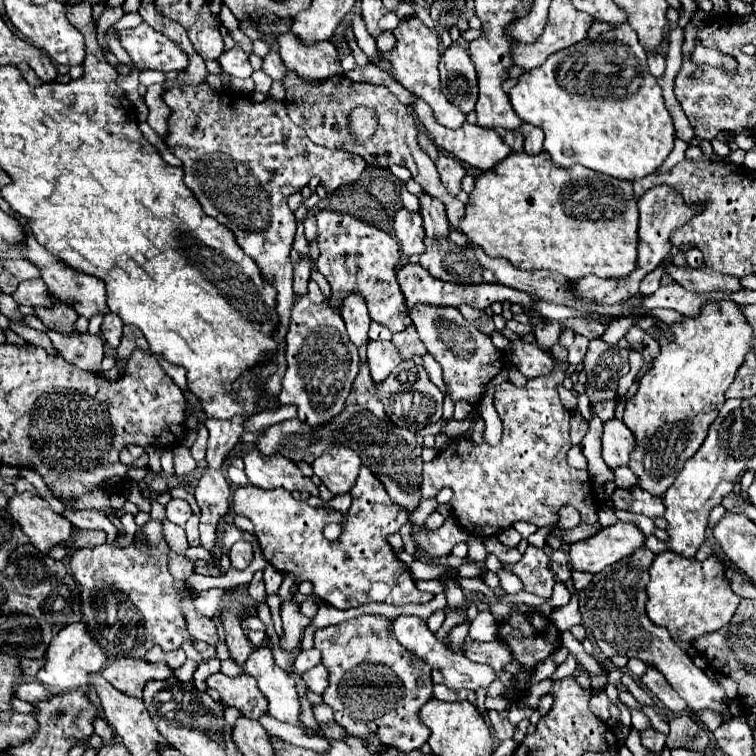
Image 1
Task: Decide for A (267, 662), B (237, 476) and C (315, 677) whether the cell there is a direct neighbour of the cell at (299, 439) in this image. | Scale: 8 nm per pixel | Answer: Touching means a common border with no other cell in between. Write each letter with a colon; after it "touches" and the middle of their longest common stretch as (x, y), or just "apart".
A: apart
B: apart
C: apart

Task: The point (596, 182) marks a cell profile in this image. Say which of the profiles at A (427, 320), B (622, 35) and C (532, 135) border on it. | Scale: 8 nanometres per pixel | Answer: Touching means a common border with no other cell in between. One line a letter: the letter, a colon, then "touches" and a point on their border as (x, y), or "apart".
A: apart
B: touches (585, 167)
C: touches (531, 154)

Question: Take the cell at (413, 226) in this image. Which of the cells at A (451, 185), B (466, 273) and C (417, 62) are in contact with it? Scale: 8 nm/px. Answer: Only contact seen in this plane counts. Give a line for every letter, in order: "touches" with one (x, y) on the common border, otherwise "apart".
A: apart
B: touches (424, 247)
C: apart

